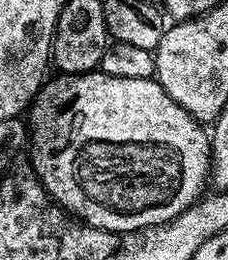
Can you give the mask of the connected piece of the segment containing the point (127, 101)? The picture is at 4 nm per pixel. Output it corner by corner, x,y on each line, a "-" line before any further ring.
95,70
93,72
82,72
78,76
71,76
69,74
58,74
53,78
47,79
43,83
42,88
38,91
37,96
34,97
29,109
28,117
28,155
30,157
30,163
34,165
34,173
38,175
38,181
46,187
46,193
52,197
54,203
60,207
65,208
67,212
73,214
77,219
81,220
83,224
91,224
93,228
103,228
106,232
112,232
115,234
123,234
122,232
130,232
129,234
137,233
144,228
153,228
156,224
167,224
172,218
176,218
180,215
185,208
189,208
191,204
195,203
203,195
204,189
202,187
208,184
208,177
210,174
210,136
208,135
199,121
194,120
181,106
175,102
172,98
168,98
166,91
159,86
157,79
151,78
145,80
144,78
112,78
108,74
104,74
101,70

